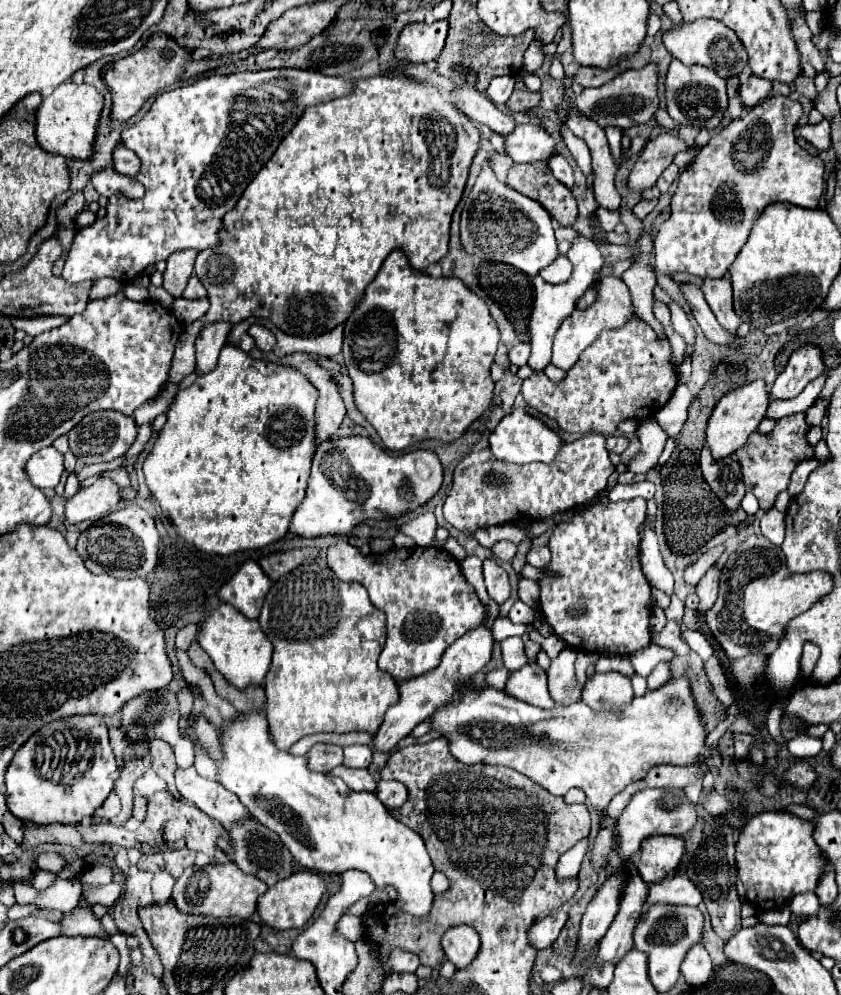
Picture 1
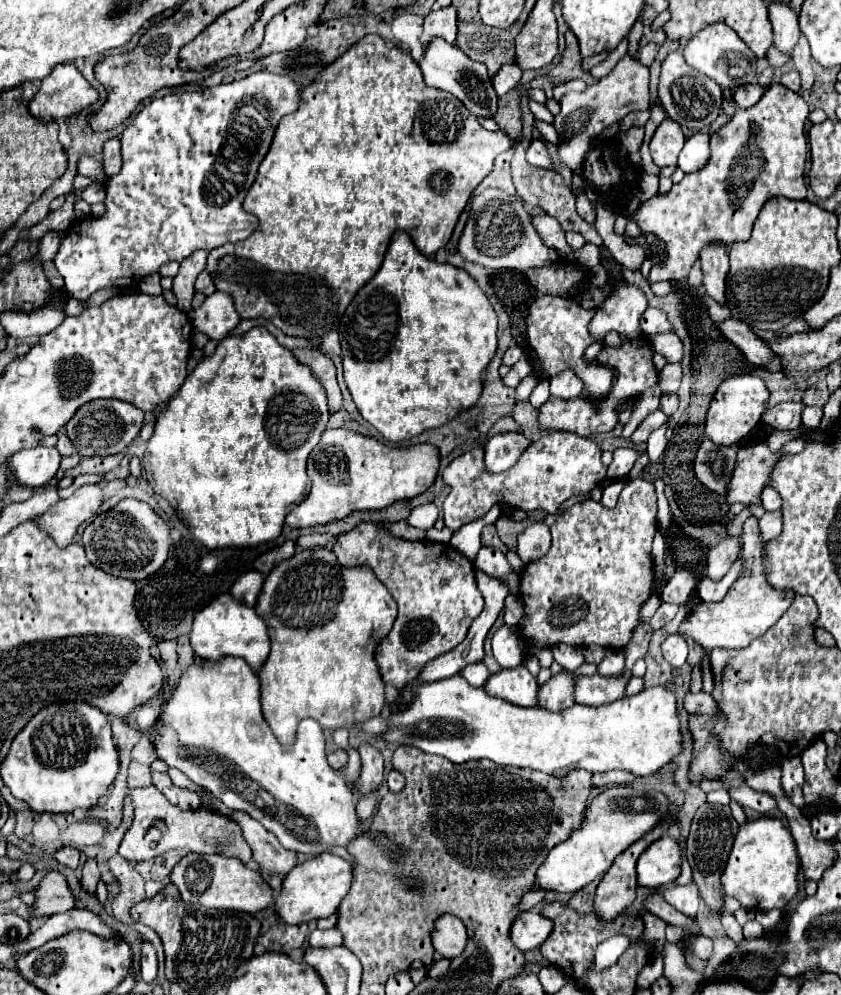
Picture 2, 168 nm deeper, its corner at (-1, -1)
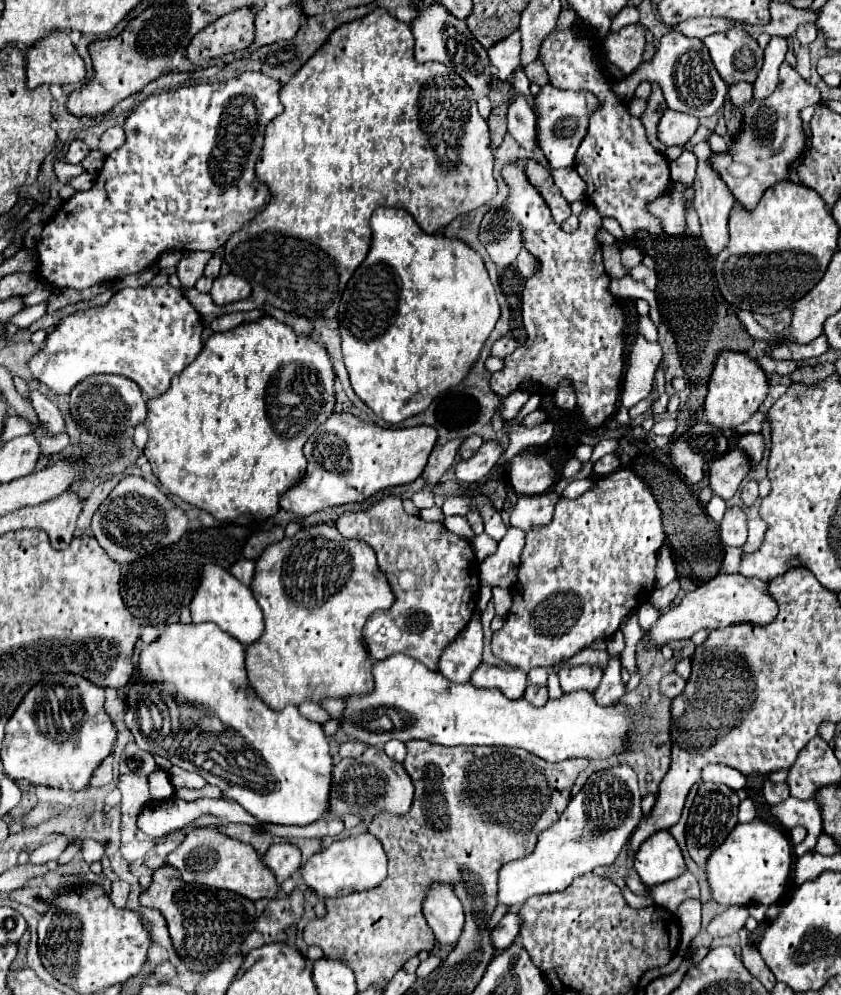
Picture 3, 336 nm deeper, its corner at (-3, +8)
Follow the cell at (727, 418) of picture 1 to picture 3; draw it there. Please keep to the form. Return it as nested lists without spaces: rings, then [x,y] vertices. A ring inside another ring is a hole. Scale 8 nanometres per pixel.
[[[723,352],[719,354],[709,384],[707,384],[707,398],[705,398],[705,416],[709,420],[709,424],[721,428],[721,430],[729,430],[735,428],[743,422],[747,422],[757,408],[763,404],[765,396],[767,396],[767,376],[763,372],[763,368],[759,366],[759,362],[755,362],[753,358],[749,358],[743,352]]]

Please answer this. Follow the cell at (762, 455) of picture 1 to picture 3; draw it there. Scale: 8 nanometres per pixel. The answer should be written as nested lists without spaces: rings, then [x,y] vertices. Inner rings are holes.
[[[735,448],[711,462],[709,466],[709,488],[715,496],[729,500],[737,492],[741,480],[749,474],[751,466],[743,450]]]

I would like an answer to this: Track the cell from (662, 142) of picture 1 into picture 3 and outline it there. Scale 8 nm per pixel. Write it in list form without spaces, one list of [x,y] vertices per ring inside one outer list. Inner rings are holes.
[[[665,110],[663,118],[659,120],[659,140],[665,142],[667,146],[685,144],[691,140],[697,126],[699,118],[675,110]]]

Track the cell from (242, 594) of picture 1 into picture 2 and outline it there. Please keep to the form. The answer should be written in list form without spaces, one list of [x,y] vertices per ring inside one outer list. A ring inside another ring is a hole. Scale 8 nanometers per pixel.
[[[247,571],[243,573],[231,587],[231,595],[233,599],[245,603],[247,607],[255,607],[257,603],[257,595],[261,593],[263,587],[263,575],[259,571]]]

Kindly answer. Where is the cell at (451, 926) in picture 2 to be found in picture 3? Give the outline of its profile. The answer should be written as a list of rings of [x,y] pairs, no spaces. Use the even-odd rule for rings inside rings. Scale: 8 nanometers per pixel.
[[[431,882],[423,900],[423,916],[439,944],[455,944],[463,932],[463,908],[447,882]]]

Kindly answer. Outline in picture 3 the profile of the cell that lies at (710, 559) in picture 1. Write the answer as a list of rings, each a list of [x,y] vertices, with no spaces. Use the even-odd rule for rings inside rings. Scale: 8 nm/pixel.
[[[673,580],[669,586],[653,590],[653,594],[651,594],[649,600],[651,600],[651,604],[653,604],[657,610],[665,610],[665,608],[673,602],[673,598],[675,598],[677,592],[679,592],[679,582]]]

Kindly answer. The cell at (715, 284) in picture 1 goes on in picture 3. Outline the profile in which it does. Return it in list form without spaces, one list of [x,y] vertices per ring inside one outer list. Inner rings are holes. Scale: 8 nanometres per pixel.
[[[699,142],[693,146],[693,154],[697,156],[697,174],[695,174],[695,198],[693,198],[693,204],[695,204],[695,210],[699,214],[699,220],[701,220],[701,234],[703,234],[703,240],[705,240],[705,246],[707,250],[715,256],[723,250],[723,246],[727,244],[729,240],[729,232],[727,232],[727,220],[729,220],[729,212],[735,204],[735,198],[733,194],[727,190],[727,186],[723,186],[723,180],[719,178],[719,172],[713,170],[711,166],[711,156],[713,156],[713,150],[707,142]]]

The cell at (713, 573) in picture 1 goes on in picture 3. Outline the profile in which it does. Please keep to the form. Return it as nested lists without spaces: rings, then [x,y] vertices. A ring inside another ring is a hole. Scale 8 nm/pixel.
[[[733,506],[725,510],[725,516],[721,520],[721,530],[719,530],[723,546],[743,546],[747,540],[747,516],[743,508]]]

